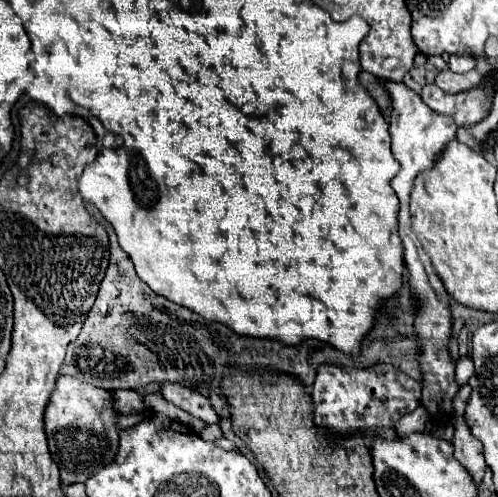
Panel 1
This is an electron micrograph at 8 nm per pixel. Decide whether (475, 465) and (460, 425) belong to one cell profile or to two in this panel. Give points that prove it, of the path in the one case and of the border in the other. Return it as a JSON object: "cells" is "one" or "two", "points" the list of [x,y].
{"cells":"one","points":[[467,445]]}

